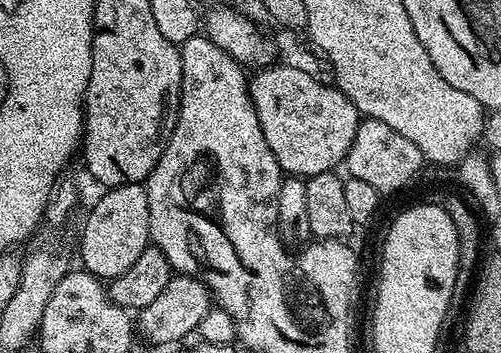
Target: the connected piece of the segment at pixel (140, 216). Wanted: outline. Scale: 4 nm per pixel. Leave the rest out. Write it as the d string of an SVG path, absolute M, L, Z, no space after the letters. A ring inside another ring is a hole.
M143 183L123 184L117 188L107 189L105 196L93 206L84 220L84 229L80 232L80 260L83 271L96 276L102 282L110 282L115 276L126 274L134 262L149 247L150 237L150 206L148 205L148 189Z

